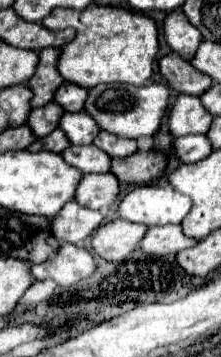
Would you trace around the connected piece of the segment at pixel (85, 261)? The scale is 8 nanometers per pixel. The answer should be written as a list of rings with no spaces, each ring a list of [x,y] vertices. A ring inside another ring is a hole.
[[[63,244],[59,250],[47,258],[43,264],[31,266],[35,280],[53,280],[57,286],[71,286],[95,272],[93,256],[73,244]]]

